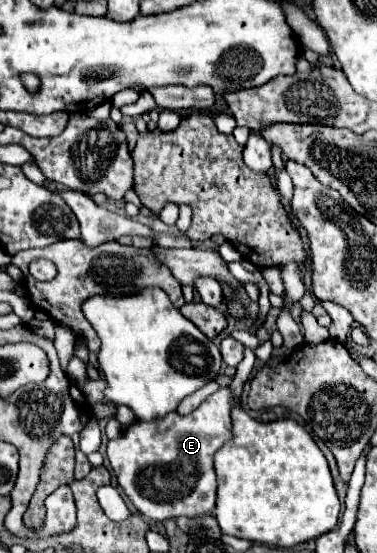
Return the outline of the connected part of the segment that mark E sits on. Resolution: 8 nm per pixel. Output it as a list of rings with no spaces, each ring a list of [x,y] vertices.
[[[219,388],[213,396],[209,396],[195,412],[187,416],[179,416],[177,412],[167,414],[165,418],[153,422],[133,422],[123,430],[123,434],[107,444],[107,458],[117,476],[117,482],[125,496],[133,502],[133,506],[147,520],[167,520],[167,518],[195,518],[215,510],[217,500],[217,482],[213,468],[213,454],[231,438],[231,408],[233,398],[229,388]]]

